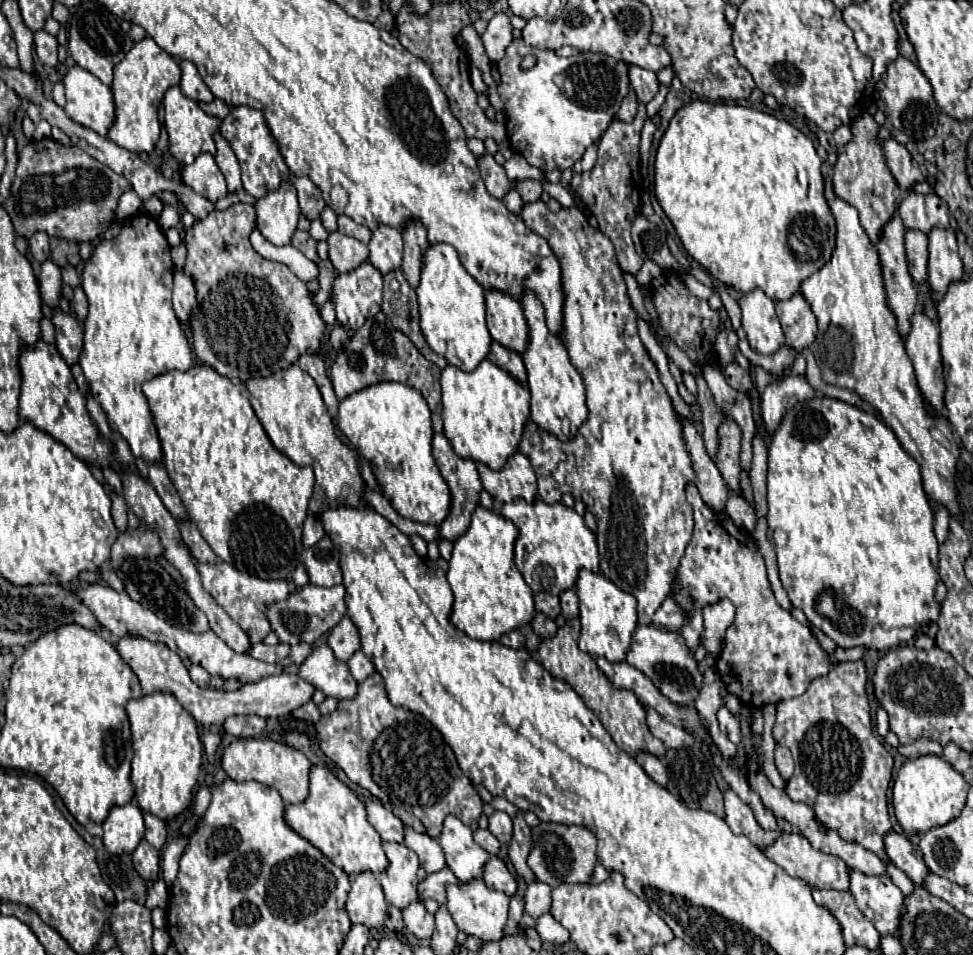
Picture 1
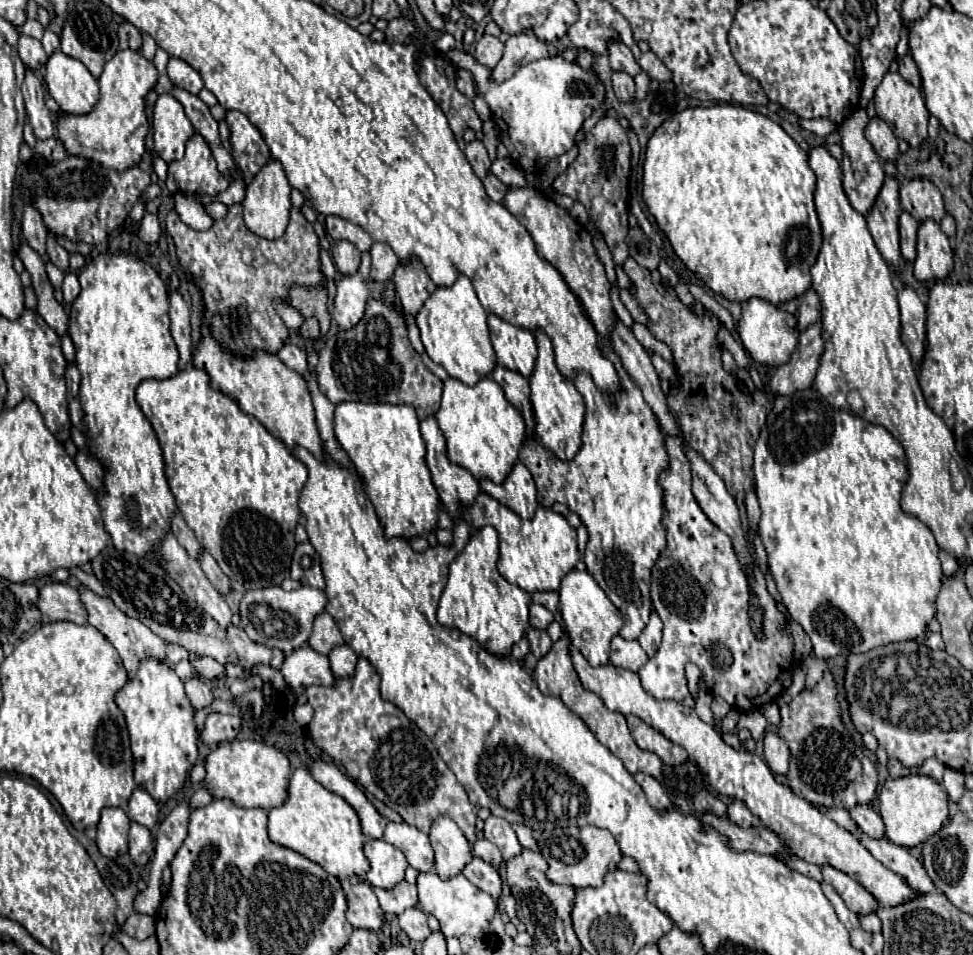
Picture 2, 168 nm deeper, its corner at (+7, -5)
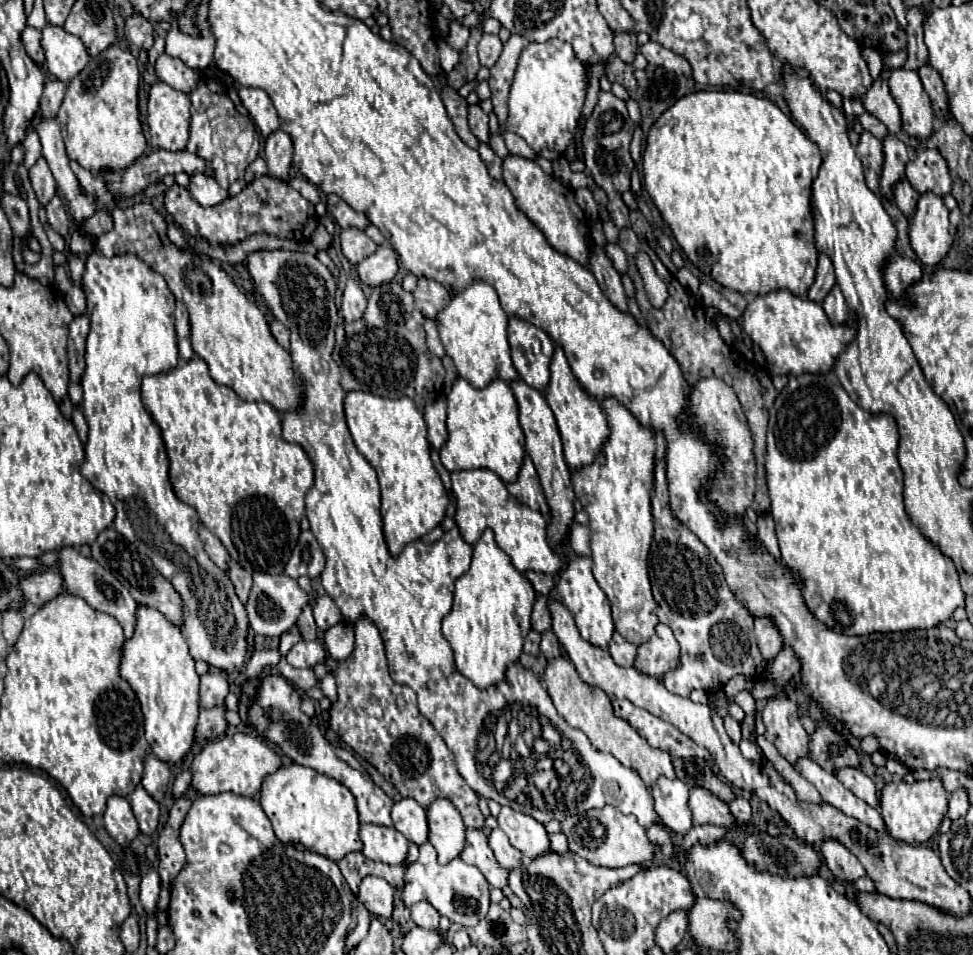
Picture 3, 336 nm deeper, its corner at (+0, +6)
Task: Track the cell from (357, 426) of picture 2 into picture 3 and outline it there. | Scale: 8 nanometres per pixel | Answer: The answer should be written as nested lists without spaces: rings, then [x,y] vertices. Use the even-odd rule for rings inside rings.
[[[348,392],[344,398],[344,410],[358,452],[378,472],[384,536],[390,554],[396,556],[408,542],[428,534],[446,516],[448,496],[430,458],[424,416],[410,398],[390,400],[370,392]]]

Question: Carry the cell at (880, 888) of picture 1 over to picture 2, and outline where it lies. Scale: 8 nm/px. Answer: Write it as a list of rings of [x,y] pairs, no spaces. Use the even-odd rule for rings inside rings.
[[[831,865],[821,867],[821,871],[823,871],[825,883],[829,883],[839,893],[839,897],[845,901],[845,905],[853,913],[871,913],[877,909],[875,897],[863,885],[859,885],[855,879],[851,879],[847,873],[841,873],[839,869],[835,869]]]

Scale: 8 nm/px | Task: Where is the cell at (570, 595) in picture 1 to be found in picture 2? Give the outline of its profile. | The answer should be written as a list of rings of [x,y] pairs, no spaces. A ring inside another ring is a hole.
[[[537,591],[537,593],[533,593],[533,601],[543,605],[543,607],[547,607],[553,613],[559,607],[559,595],[555,591]]]

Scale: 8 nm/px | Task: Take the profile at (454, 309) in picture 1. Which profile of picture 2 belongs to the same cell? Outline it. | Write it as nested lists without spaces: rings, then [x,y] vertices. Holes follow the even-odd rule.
[[[459,275],[455,285],[437,287],[435,293],[431,293],[417,315],[417,325],[421,329],[421,339],[427,355],[461,383],[475,385],[495,369],[497,359],[489,339],[487,311],[479,303],[475,289],[465,275]]]

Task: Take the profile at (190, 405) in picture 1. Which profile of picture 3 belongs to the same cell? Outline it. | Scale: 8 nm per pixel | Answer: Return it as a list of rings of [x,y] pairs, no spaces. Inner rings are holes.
[[[194,356],[192,360],[180,362],[170,372],[144,376],[142,378],[142,400],[144,400],[146,410],[152,414],[154,422],[162,430],[162,438],[164,438],[164,444],[166,444],[166,454],[168,454],[168,460],[170,460],[170,482],[172,482],[172,488],[174,488],[176,496],[182,502],[190,504],[198,512],[204,526],[214,536],[218,536],[222,540],[222,544],[228,550],[230,558],[234,558],[244,570],[248,570],[248,572],[266,572],[266,574],[282,574],[284,568],[286,568],[286,560],[290,560],[290,552],[294,550],[294,544],[298,542],[298,536],[300,536],[300,520],[304,516],[304,494],[314,484],[314,466],[312,466],[310,458],[306,456],[306,452],[300,444],[290,444],[282,438],[282,420],[280,420],[278,410],[274,410],[272,404],[268,404],[268,402],[244,402],[236,396],[236,392],[232,388],[216,384],[208,374],[206,362],[198,356]]]

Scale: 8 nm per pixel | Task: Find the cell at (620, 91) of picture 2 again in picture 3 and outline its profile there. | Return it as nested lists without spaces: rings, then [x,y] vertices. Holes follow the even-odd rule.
[[[616,34],[614,38],[614,46],[616,46],[616,56],[626,62],[626,64],[632,64],[634,62],[634,56],[638,52],[638,44],[636,44],[636,36],[634,34]]]

